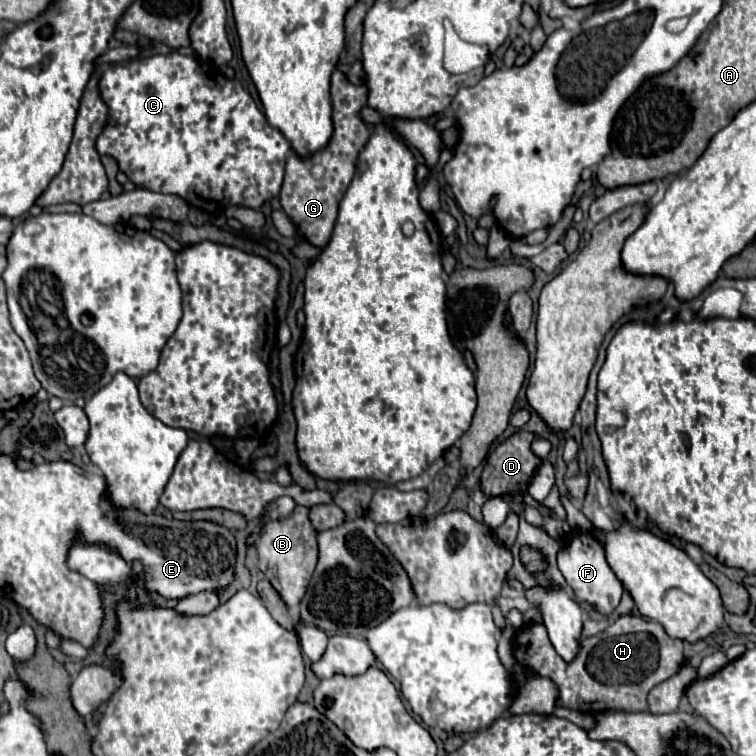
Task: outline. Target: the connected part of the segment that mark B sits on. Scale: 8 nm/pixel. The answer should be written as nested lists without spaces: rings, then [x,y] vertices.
[[[297,505],[291,517],[287,517],[285,521],[269,519],[255,545],[259,551],[259,569],[271,581],[271,585],[281,595],[285,605],[299,605],[317,565],[317,531],[309,521],[309,509]]]

